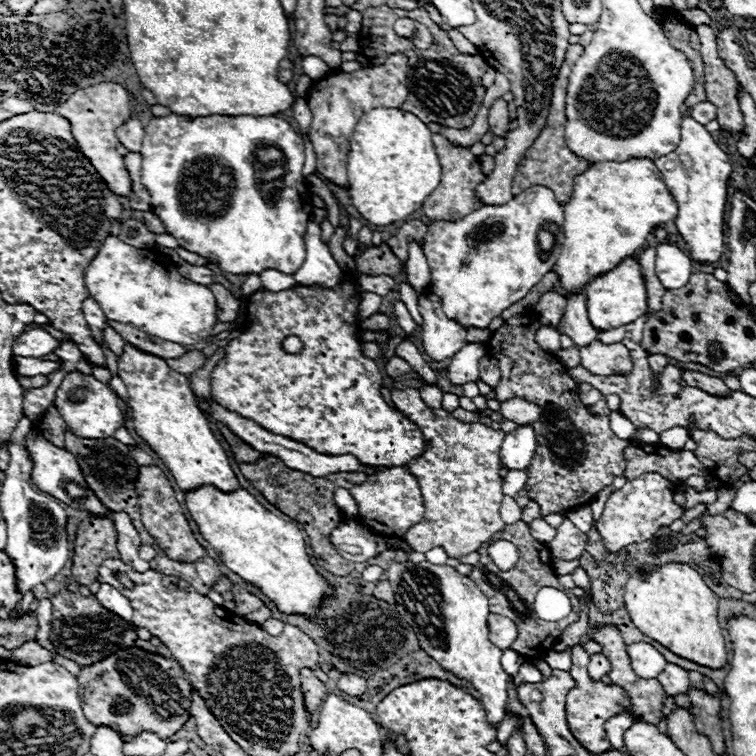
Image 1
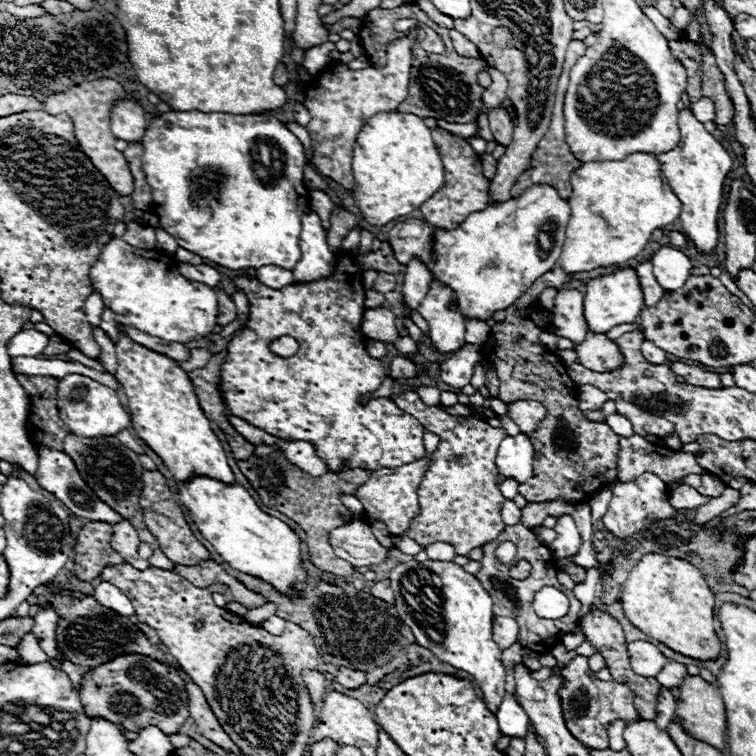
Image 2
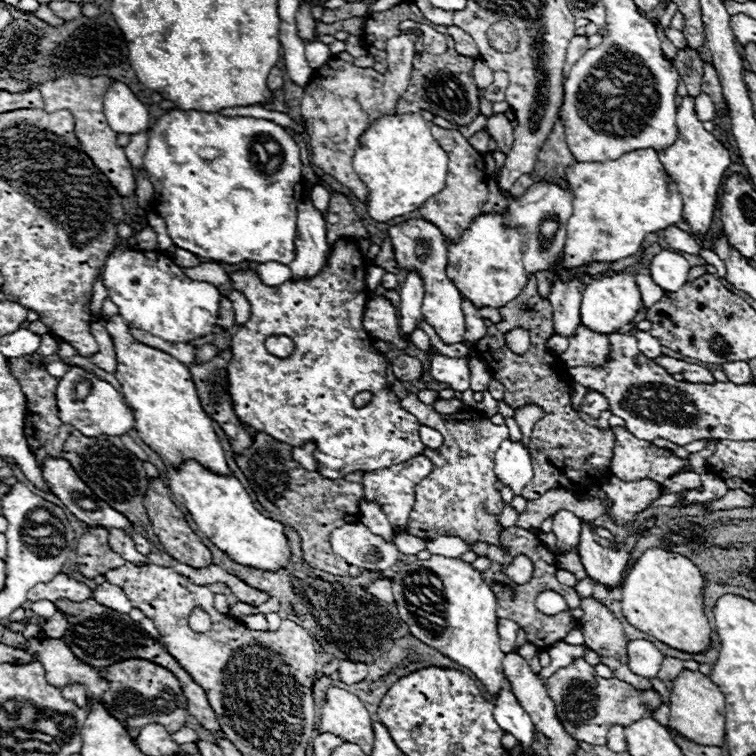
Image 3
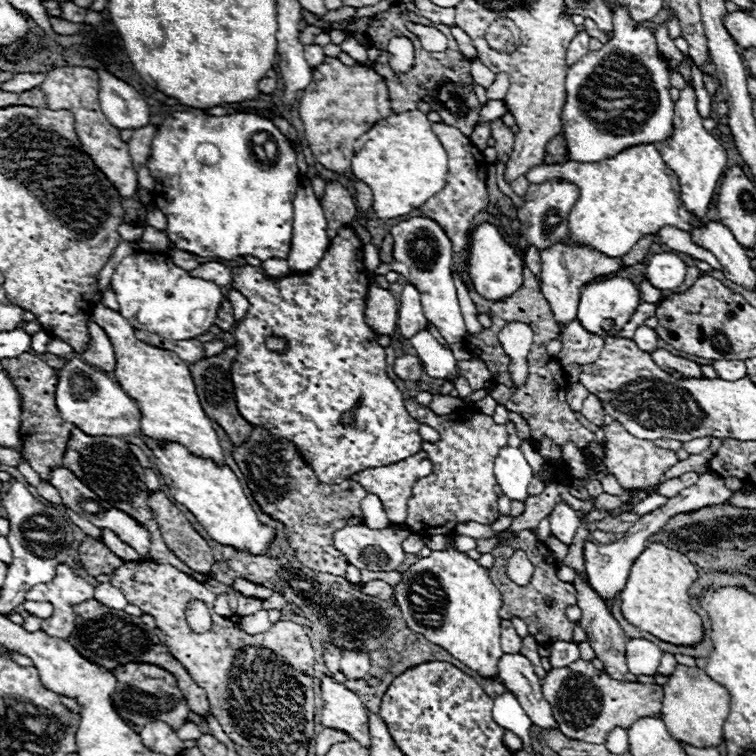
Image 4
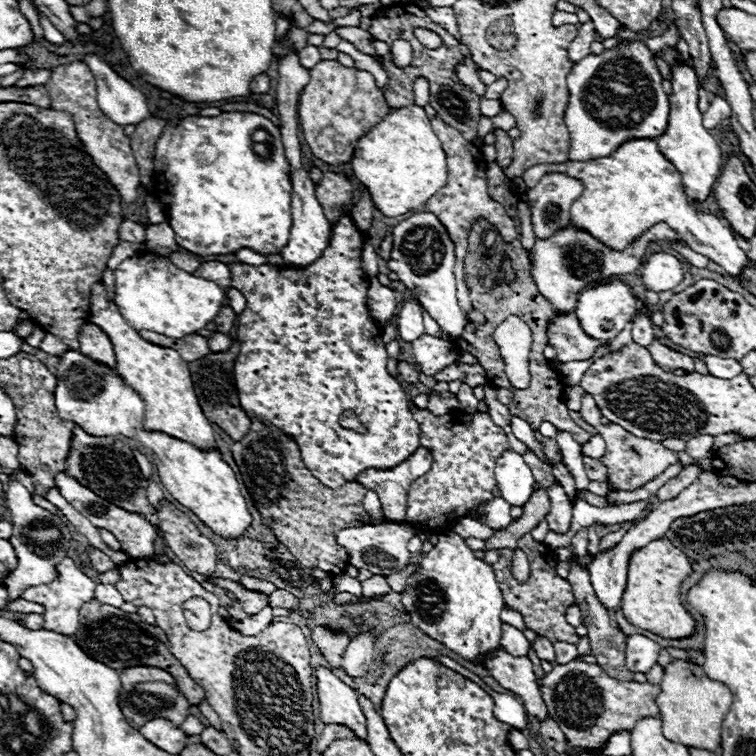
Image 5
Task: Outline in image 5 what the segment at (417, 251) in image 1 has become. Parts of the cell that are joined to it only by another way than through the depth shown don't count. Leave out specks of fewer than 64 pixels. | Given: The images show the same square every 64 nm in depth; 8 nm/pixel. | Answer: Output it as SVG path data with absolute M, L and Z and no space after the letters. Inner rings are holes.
M404 300L402 308L396 316L396 328L398 328L400 338L406 342L412 342L424 334L424 318L422 318L422 312L416 302Z

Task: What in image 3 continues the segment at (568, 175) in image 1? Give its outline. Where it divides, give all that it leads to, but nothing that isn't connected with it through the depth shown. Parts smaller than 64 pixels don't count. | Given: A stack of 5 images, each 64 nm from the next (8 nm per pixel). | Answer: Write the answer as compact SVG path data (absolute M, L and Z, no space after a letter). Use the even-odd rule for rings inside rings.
M574 36L568 44L566 50L566 64L564 64L564 80L572 68L572 64L576 64L576 60L580 60L580 56L584 56L586 52L586 38L584 36ZM558 118L554 122L554 128L548 136L548 140L544 142L544 146L540 148L536 166L530 174L522 174L514 186L510 188L512 196L522 196L526 192L526 188L530 188L534 182L554 182L562 188L570 188L568 180L566 180L566 168L576 164L572 152L566 146L566 138L564 138L564 124Z

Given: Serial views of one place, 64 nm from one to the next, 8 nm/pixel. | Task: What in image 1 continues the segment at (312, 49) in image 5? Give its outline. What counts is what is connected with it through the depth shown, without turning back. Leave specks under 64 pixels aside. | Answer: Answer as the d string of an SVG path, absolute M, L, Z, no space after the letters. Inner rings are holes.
M306 56L302 58L302 68L304 68L304 74L308 74L312 80L320 80L324 76L330 74L330 66L324 64L320 58L316 56Z

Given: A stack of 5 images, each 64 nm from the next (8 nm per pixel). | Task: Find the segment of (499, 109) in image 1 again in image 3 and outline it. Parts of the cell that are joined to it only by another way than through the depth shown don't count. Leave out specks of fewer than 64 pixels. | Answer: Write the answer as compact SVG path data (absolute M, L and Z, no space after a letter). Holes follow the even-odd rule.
M494 114L488 118L488 124L486 124L490 136L496 140L498 144L498 150L502 150L504 154L510 152L512 148L512 142L514 142L514 128L512 128L512 122L508 120L506 114Z

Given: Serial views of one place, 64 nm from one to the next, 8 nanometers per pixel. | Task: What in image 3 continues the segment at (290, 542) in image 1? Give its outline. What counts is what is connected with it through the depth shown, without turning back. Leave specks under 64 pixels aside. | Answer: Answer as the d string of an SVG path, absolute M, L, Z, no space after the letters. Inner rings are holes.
M184 462L180 470L168 466L166 478L172 496L188 508L198 530L234 562L258 570L280 570L290 562L292 550L284 534L284 524L262 516L234 476L218 476L200 464Z

